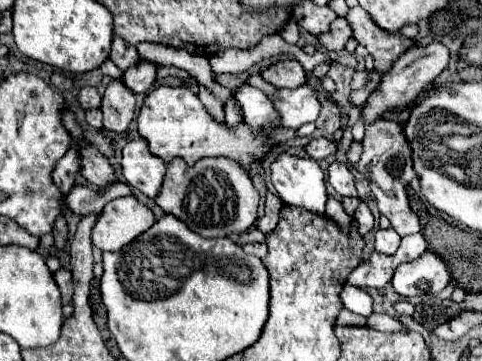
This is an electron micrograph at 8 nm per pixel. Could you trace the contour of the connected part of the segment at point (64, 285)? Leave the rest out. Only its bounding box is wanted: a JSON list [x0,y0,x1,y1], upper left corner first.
[53,269,73,317]

